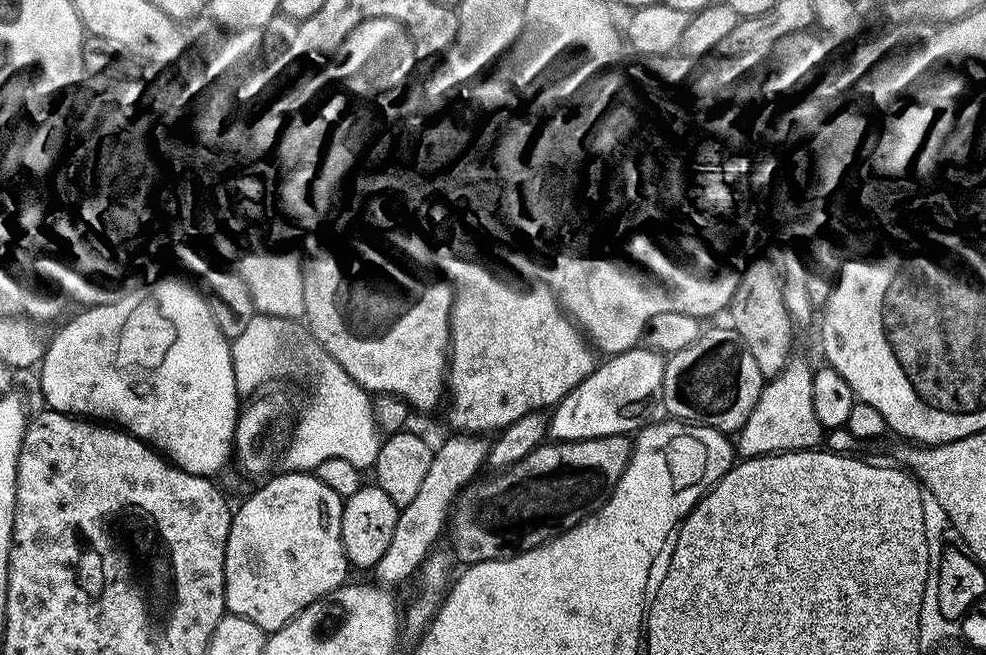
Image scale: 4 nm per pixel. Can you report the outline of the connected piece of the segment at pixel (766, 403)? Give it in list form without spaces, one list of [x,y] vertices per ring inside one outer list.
[[[793,358],[785,368],[765,383],[762,394],[734,440],[740,456],[746,452],[764,452],[764,448],[804,448],[814,440],[822,440],[818,414],[814,414],[813,365]]]

